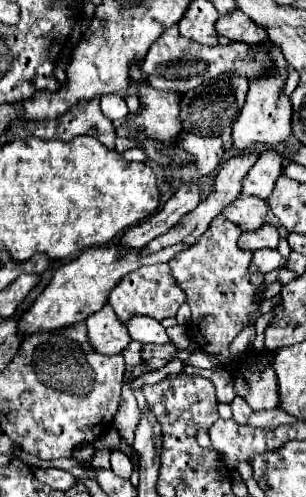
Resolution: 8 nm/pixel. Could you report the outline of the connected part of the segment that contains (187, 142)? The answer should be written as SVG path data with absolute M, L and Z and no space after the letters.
M186 133L178 145L194 157L192 165L198 171L198 175L212 173L220 165L224 155L224 145L220 137L200 137Z

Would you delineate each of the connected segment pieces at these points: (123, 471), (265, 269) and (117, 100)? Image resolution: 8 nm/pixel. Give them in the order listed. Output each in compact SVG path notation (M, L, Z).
M112 451L112 471L128 481L130 475L132 475L132 461L130 461L130 457L126 453L122 453L122 451Z
M258 249L258 251L254 251L250 269L258 271L258 273L270 273L284 265L286 265L286 259L276 249Z
M108 94L102 96L100 98L100 107L102 107L102 113L110 121L118 121L118 119L124 119L128 115L128 105L126 105L122 95Z

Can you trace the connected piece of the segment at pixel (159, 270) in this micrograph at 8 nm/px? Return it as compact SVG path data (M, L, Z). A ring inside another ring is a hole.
M162 263L162 265L140 267L136 271L128 273L128 277L122 277L122 281L118 281L116 287L110 291L108 303L112 305L112 309L120 321L126 321L126 317L132 317L132 315L150 315L150 317L162 321L166 317L176 317L178 307L182 303L186 303L186 293L176 283L176 279L172 275L172 267L168 263Z

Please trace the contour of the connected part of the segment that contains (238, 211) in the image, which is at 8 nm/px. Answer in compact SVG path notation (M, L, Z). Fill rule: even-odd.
M240 195L224 209L224 217L240 225L242 231L258 229L266 223L266 203L256 195Z

